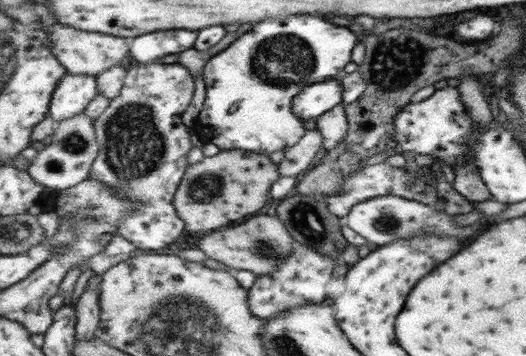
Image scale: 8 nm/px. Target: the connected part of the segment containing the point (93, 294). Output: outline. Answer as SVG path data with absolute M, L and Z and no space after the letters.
M94 274L84 292L74 306L77 310L77 340L96 339L98 327L101 326L100 287L103 275Z

